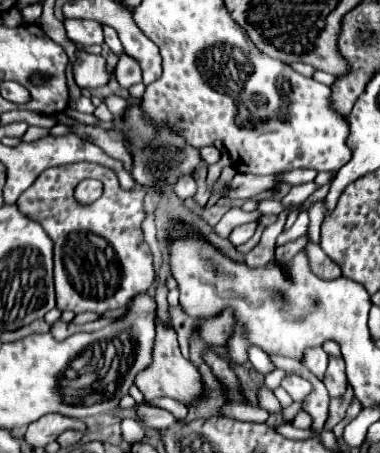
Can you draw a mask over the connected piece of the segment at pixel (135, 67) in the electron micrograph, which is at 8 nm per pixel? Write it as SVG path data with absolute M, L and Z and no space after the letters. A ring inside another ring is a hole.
M123 54L119 58L119 64L117 64L115 72L117 72L119 86L125 88L125 90L129 90L133 84L141 82L141 68L139 68L139 64L133 58L129 58L127 54Z

